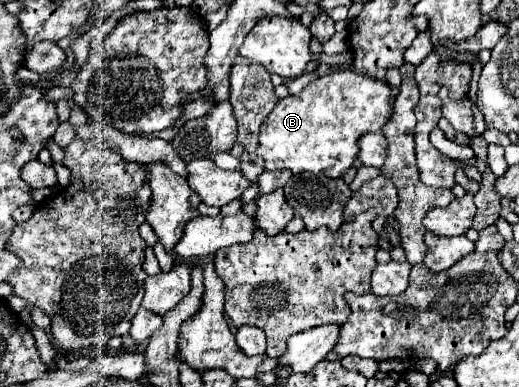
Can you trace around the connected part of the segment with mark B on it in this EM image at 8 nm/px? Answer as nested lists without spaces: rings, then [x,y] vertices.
[[[350,68],[320,76],[314,82],[310,82],[300,94],[278,100],[270,116],[262,122],[256,154],[264,158],[266,170],[290,170],[292,174],[312,172],[326,174],[328,178],[342,178],[360,152],[356,146],[358,138],[364,132],[380,130],[382,124],[386,124],[386,120],[390,118],[390,100],[392,92],[386,82],[374,80],[372,76],[356,74]]]

